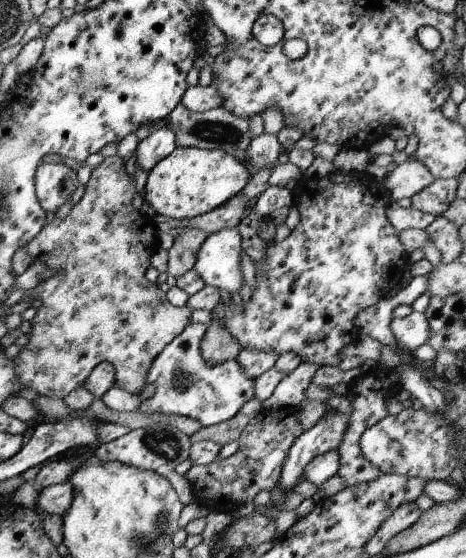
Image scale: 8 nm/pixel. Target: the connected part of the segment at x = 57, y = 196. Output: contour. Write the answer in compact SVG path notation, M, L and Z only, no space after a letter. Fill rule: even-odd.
M40 163L35 170L35 195L44 212L56 212L79 185L77 174L62 163Z

